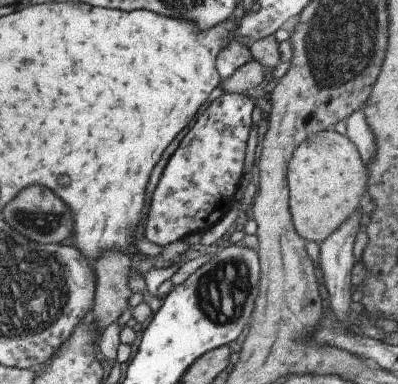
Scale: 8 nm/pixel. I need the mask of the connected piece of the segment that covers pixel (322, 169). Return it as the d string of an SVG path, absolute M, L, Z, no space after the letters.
M330 128L309 136L295 148L288 166L289 207L297 234L305 241L317 244L327 240L358 209L361 198L370 191L368 180L368 168L362 162L359 150L346 135Z

